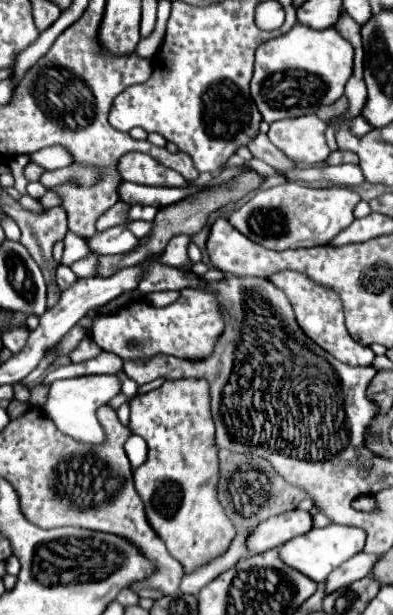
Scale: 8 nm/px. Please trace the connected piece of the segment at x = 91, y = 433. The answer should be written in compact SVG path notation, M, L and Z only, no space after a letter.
M79 376L79 378L69 378L69 380L57 380L51 384L49 390L49 400L41 408L45 416L49 416L55 426L67 434L73 436L75 440L81 442L91 442L91 444L101 444L103 442L103 432L101 426L97 424L97 408L107 404L113 396L121 392L121 380L117 376Z

